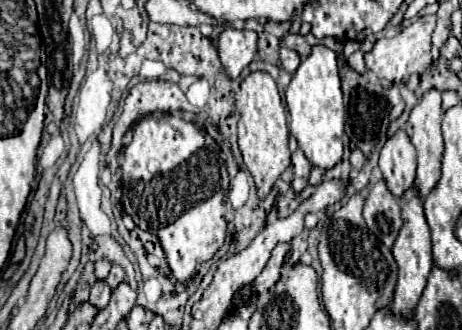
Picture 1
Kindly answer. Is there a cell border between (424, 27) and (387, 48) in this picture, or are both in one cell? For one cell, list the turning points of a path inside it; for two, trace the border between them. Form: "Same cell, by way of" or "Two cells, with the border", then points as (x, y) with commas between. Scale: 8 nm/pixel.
Same cell, by way of (409, 44)

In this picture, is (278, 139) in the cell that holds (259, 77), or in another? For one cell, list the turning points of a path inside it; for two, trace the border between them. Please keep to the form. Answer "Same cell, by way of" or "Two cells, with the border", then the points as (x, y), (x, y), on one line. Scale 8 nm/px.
Same cell, by way of (269, 107)

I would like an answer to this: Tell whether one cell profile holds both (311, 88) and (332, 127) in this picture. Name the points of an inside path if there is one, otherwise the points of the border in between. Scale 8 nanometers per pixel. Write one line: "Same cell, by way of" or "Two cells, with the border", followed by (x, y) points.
Same cell, by way of (323, 109)

